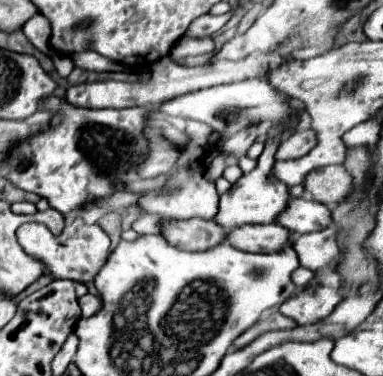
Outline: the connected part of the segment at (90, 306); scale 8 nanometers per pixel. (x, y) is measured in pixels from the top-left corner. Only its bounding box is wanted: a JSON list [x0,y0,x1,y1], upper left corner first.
[78,292,100,318]

